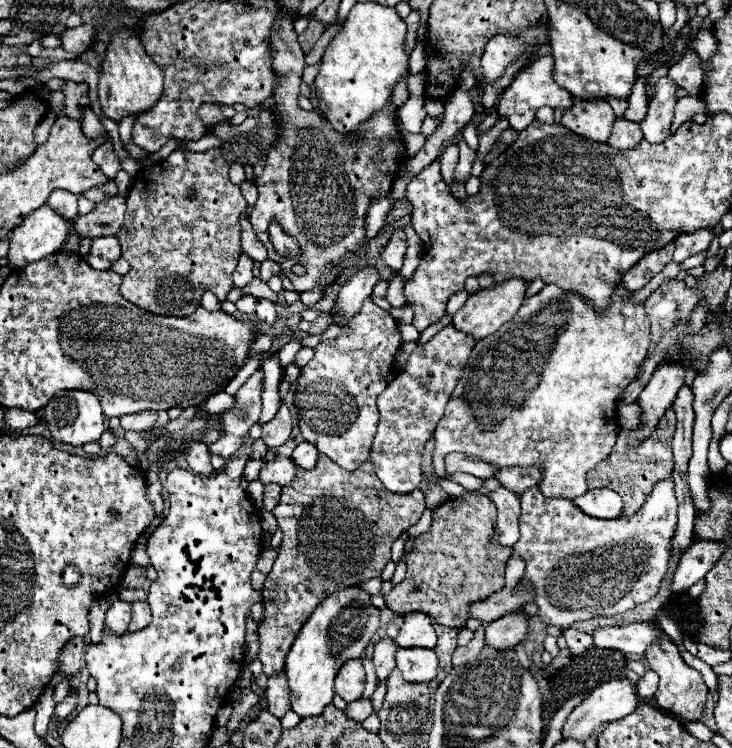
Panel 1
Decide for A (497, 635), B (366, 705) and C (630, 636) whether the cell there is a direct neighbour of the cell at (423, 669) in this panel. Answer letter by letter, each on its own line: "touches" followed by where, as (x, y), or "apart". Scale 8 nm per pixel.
A: apart
B: apart
C: apart

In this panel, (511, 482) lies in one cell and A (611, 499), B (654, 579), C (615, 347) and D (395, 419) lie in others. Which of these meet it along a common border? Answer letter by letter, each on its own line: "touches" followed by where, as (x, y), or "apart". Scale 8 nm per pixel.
A: apart
B: touches (528, 488)
C: touches (529, 464)
D: apart

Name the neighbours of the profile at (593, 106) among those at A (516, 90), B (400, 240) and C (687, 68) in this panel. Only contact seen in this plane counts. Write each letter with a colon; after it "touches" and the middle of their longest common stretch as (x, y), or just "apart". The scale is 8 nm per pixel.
A: touches (570, 106)
B: apart
C: apart

